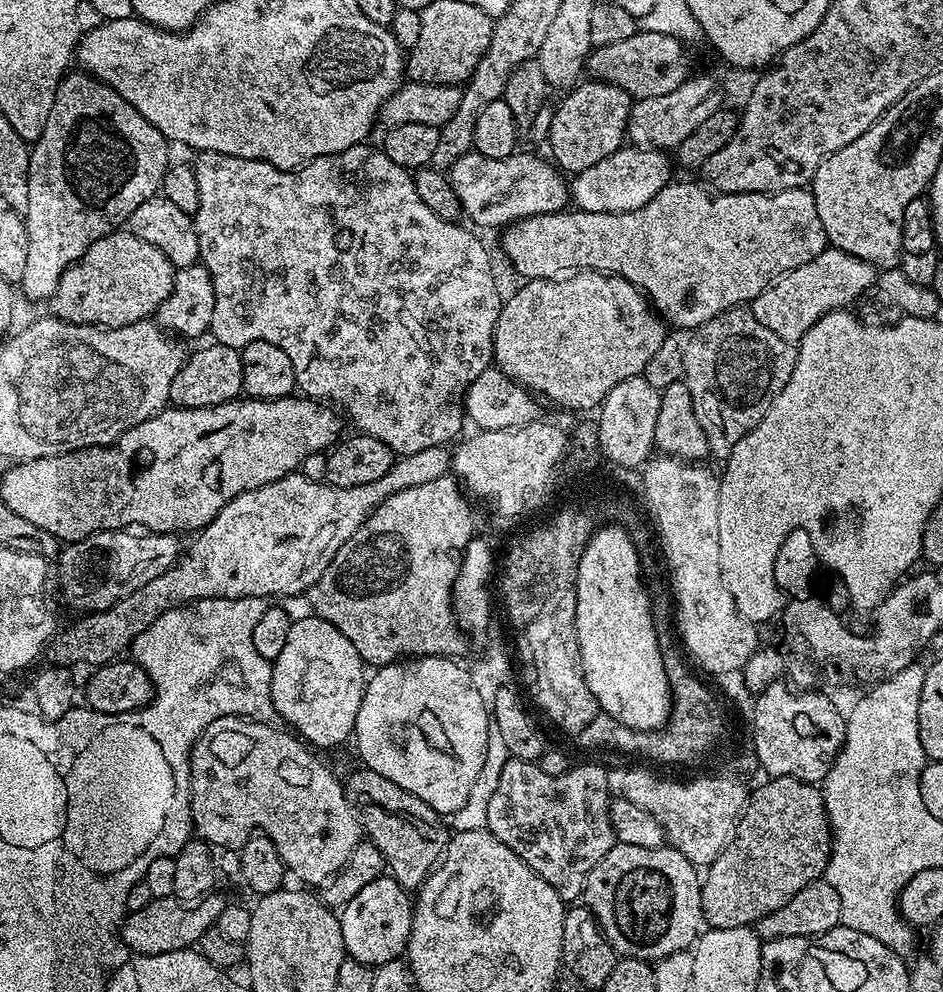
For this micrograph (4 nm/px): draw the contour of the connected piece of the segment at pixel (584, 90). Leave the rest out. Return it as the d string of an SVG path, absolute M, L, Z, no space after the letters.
M592 78L589 81L589 84L577 83L565 95L569 96L555 105L556 113L546 141L547 147L552 147L551 159L556 167L568 174L590 170L594 162L602 162L602 158L614 154L626 140L633 97L625 88L607 84L604 80Z

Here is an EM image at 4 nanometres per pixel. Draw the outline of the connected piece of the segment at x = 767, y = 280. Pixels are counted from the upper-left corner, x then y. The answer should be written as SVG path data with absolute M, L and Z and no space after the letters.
M669 182L646 206L633 212L581 212L565 210L525 216L503 229L500 244L512 268L525 281L554 280L573 270L606 272L626 278L639 288L651 307L669 325L695 330L710 318L731 308L747 305L762 290L771 288L779 276L798 266L806 266L810 258L818 258L829 247L822 218L818 218L816 199L807 187L781 192L722 192L713 195L703 183Z

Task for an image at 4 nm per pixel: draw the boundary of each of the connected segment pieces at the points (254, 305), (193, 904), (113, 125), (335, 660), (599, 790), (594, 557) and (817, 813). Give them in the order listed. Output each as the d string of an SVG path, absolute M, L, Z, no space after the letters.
M365 142L338 154L319 156L295 170L275 168L265 161L231 154L200 152L197 160L194 160L198 178L198 210L194 219L200 247L199 263L203 264L214 282L211 339L237 350L250 342L274 342L274 346L286 350L290 363L294 365L297 389L305 397L331 402L336 406L345 404L349 418L360 427L357 429L363 435L386 442L393 454L402 457L418 454L418 450L430 450L430 446L442 448L451 445L461 435L460 427L466 424L462 397L474 378L478 378L478 374L489 368L494 360L494 330L502 295L496 285L496 276L492 273L488 248L475 236L477 233L471 227L463 228L463 223L438 218L438 214L434 214L434 210L430 210L430 206L418 198L418 190L412 181L413 173L398 166L398 162L390 162L383 147L371 148L370 145Z
M213 890L201 900L185 902L175 896L158 896L142 910L128 912L120 926L120 939L128 951L137 956L157 956L167 952L182 952L199 945L202 934L216 927L218 914L222 914L226 900Z
M83 70L65 75L56 91L54 106L50 106L50 118L46 118L42 134L30 148L30 194L28 208L22 213L28 235L26 270L18 285L22 296L24 291L28 300L51 301L66 269L78 262L98 238L123 229L130 214L161 191L170 167L168 147L167 137L134 110L118 90Z
M307 615L301 620L293 619L282 654L272 661L272 710L313 749L336 748L353 739L358 706L362 706L366 665L342 630L320 616Z
M510 758L506 766L502 766L502 778L498 778L498 787L490 798L490 810L486 810L487 831L510 846L510 850L530 866L530 870L550 882L565 902L576 902L583 897L590 870L594 870L594 866L598 866L598 862L602 862L618 842L610 822L609 803L608 772L600 764L577 763L566 774L555 776L546 774L539 763Z
M600 526L593 531L580 556L576 575L576 633L586 686L590 686L590 694L594 694L603 715L612 716L634 730L652 731L667 723L672 708L671 688L652 621L652 601L628 530L621 526L602 527L606 528Z
M789 776L765 781L751 789L732 841L714 863L707 865L700 893L708 928L755 926L778 906L786 906L802 886L827 873L832 827L828 824L823 791L816 784Z

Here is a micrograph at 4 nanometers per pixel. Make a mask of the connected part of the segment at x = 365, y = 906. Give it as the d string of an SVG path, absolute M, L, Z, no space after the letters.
M391 875L378 877L362 886L339 913L344 951L351 959L369 966L385 964L405 955L412 929L413 897Z

